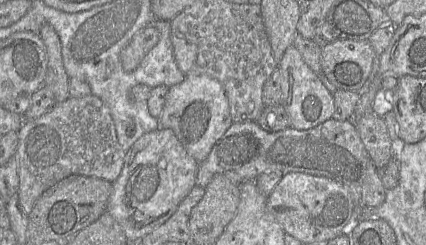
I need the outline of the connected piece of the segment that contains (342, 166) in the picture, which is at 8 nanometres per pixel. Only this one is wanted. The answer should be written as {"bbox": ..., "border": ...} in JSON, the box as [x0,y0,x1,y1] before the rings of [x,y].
{"bbox":[195,118,370,221],"border":[[[330,118],[310,129],[297,130],[289,126],[274,132],[264,130],[256,121],[233,122],[207,158],[198,164],[195,185],[205,188],[216,175],[223,175],[238,185],[254,181],[267,172],[303,172],[323,176],[347,189],[354,202],[356,221],[361,218],[361,210],[365,207],[361,196],[370,163],[369,154],[351,119]]]}

